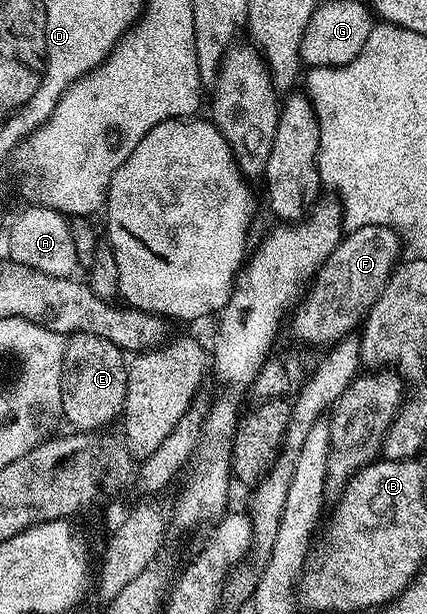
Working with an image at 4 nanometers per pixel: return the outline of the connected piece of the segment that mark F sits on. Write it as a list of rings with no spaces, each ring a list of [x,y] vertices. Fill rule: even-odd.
[[[362,226],[351,229],[332,251],[330,258],[326,258],[311,281],[312,290],[309,294],[307,291],[303,302],[295,309],[296,317],[295,312],[291,317],[293,334],[302,343],[321,350],[344,336],[353,335],[363,325],[374,302],[378,302],[390,274],[401,260],[402,241],[400,233],[393,228]]]

